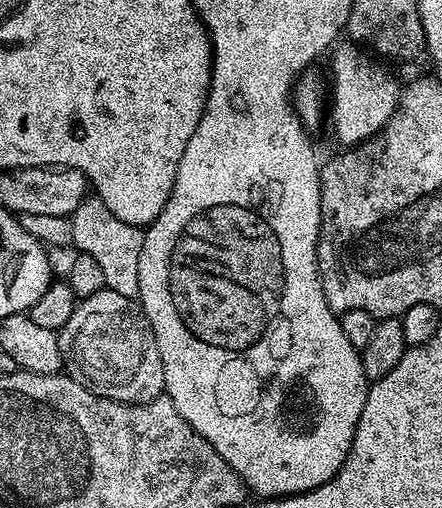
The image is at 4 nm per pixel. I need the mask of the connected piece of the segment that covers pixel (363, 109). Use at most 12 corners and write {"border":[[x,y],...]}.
{"border":[[364,48],[328,61],[328,124],[341,147],[391,119],[402,86]]}

